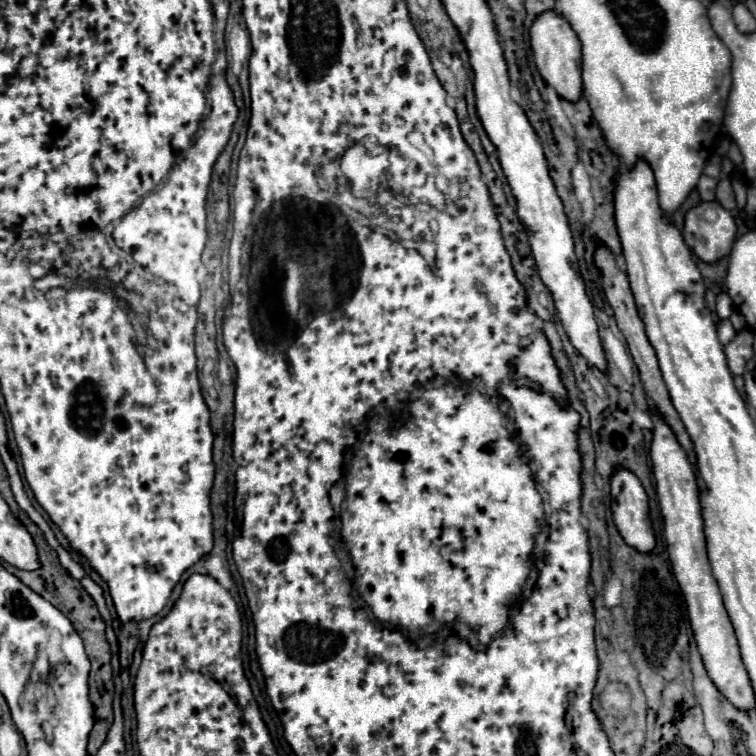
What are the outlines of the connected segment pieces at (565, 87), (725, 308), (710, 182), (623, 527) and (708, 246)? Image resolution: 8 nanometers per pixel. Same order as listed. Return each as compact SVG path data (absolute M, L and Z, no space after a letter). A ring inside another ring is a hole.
M554 10L542 12L530 26L530 46L534 52L536 68L544 82L550 84L558 92L558 96L566 100L578 100L582 94L582 84L578 76L580 40L576 40L576 32L572 32L572 26Z
M726 292L718 294L716 296L716 314L718 314L718 318L724 320L724 318L730 316L730 312L732 312L732 300L730 300L730 296Z
M702 176L696 190L700 194L702 200L714 200L714 190L716 190L716 184L718 180L716 178L710 178L710 176Z
M616 466L612 472L612 478L610 478L610 496L612 496L612 504L610 504L612 518L614 518L614 524L620 532L620 536L624 538L624 542L628 546L636 548L638 552L650 552L654 548L656 540L654 540L654 532L650 526L648 496L644 492L640 480L630 470L626 470L624 466Z
M700 202L684 216L684 236L698 258L716 262L732 248L736 222L718 202Z

